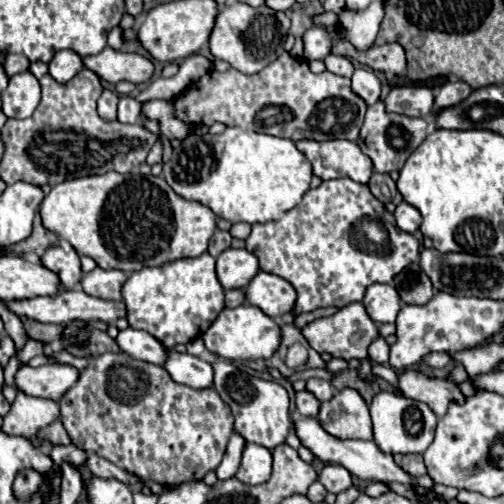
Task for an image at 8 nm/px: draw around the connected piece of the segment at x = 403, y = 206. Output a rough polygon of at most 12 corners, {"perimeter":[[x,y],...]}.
{"perimeter":[[406,201],[396,205],[398,227],[414,233],[422,223],[420,211]]}

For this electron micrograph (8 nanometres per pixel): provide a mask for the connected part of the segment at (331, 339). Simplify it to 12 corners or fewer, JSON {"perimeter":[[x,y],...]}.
{"perimeter":[[350,303],[302,333],[314,351],[366,359],[378,327]]}

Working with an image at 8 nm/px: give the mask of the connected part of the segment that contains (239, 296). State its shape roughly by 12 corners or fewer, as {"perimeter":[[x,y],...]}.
{"perimeter":[[242,289],[226,291],[226,307],[240,307],[246,303]]}

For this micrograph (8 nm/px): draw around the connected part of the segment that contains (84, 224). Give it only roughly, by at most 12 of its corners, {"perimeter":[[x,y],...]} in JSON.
{"perimeter":[[140,173],[62,181],[44,227],[102,269],[198,257],[206,205]]}

